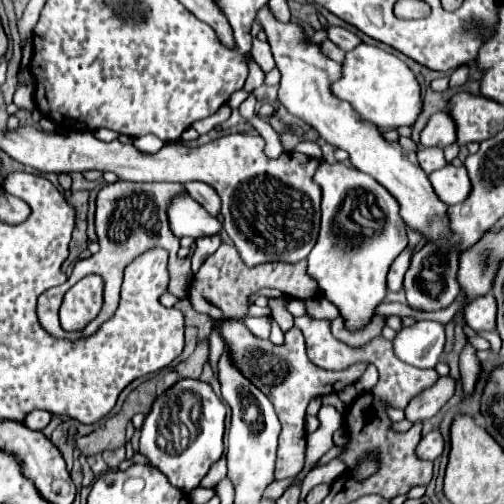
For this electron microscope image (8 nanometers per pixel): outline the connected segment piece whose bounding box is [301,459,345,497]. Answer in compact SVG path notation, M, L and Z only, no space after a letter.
M333 459L323 467L311 469L309 475L305 477L305 481L301 483L301 497L305 497L309 493L309 489L313 489L317 483L333 483L343 471L345 471L345 463L341 459Z

